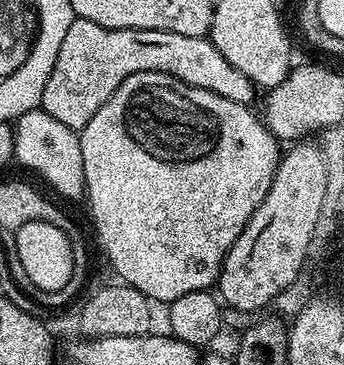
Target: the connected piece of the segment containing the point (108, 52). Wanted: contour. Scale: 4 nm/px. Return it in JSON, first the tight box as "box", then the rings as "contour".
{"box":[40,19,254,130],"contour":[[[75,19],[66,38],[62,38],[62,46],[58,50],[58,58],[54,62],[54,70],[50,70],[50,78],[46,82],[46,90],[42,94],[40,108],[53,118],[58,118],[62,126],[70,126],[77,130],[84,128],[94,114],[109,98],[118,90],[118,86],[126,78],[130,78],[139,72],[165,72],[176,76],[182,82],[186,82],[195,88],[210,90],[230,102],[238,102],[247,105],[252,96],[254,85],[238,66],[230,66],[226,58],[222,58],[219,50],[213,46],[211,39],[202,36],[187,36],[186,34],[174,34],[159,32],[158,30],[142,29],[107,29],[106,26],[98,26],[98,22]]]}

